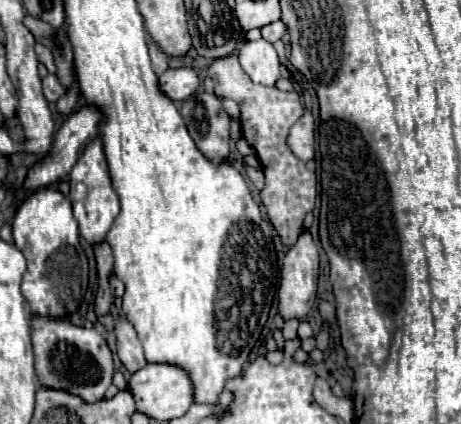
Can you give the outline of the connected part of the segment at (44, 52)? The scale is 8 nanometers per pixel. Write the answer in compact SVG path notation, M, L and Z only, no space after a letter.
M36 43L36 57L38 57L38 61L40 63L44 63L46 65L46 69L50 71L50 73L56 73L56 67L54 67L54 59L52 59L52 53L50 53L50 49L48 47L44 47L42 43Z

